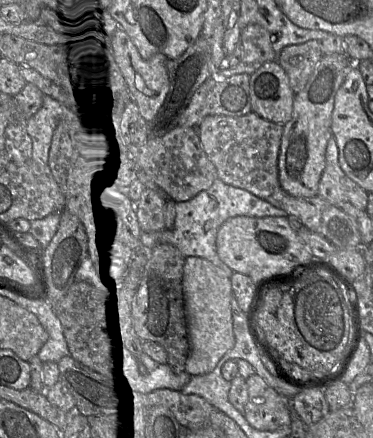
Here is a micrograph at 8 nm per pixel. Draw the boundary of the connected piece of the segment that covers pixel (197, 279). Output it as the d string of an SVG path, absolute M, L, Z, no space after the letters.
M186 257L183 268L183 290L185 292L185 308L190 322L190 333L197 348L197 353L191 350L185 365L185 372L190 377L206 377L220 368L234 368L238 360L229 357L234 348L235 338L231 300L233 296L231 276L201 257Z

